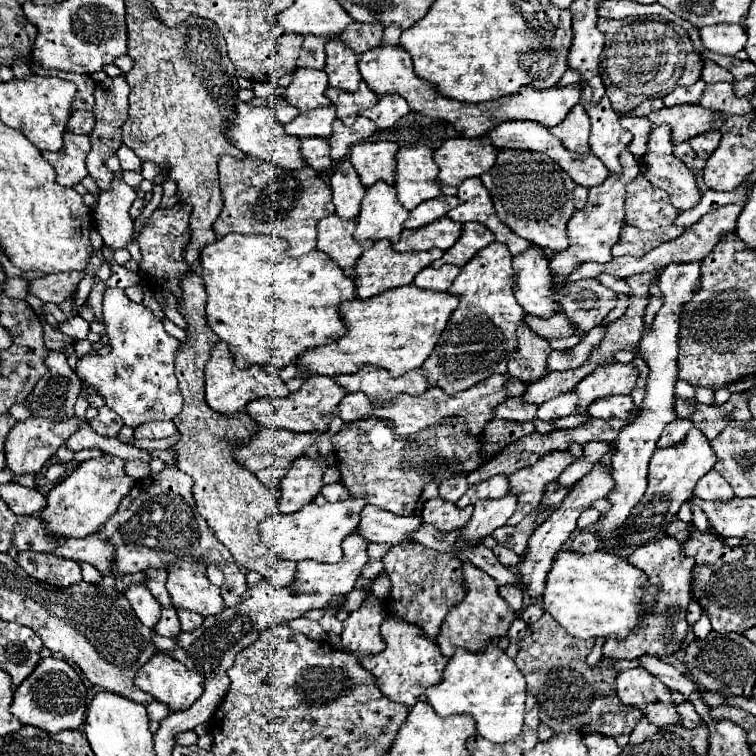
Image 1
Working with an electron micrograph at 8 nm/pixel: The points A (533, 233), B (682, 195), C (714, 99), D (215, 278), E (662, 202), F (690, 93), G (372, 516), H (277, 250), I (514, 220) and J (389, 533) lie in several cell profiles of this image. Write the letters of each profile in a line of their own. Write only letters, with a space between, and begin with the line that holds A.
A I
B
C
D H
E
F
G J

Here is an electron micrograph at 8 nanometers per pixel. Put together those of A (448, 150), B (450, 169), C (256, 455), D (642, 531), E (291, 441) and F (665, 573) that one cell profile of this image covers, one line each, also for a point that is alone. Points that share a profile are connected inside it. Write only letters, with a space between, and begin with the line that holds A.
A B
C E
D
F

